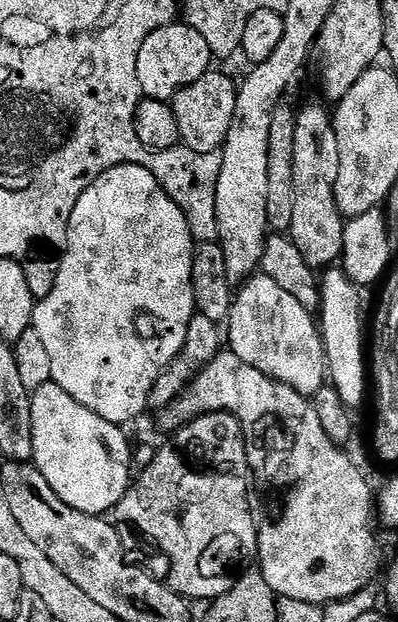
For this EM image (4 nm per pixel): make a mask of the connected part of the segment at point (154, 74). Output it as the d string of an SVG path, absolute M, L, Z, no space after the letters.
M174 22L155 30L139 46L137 59L137 86L142 97L150 100L172 101L174 94L191 86L205 73L210 71L211 62L215 57L211 46L203 39L203 34L195 30L190 24Z

